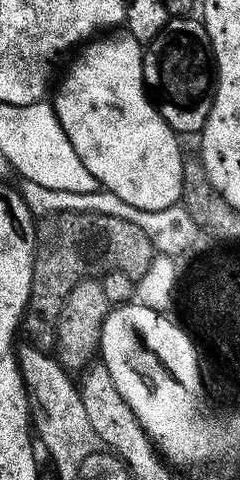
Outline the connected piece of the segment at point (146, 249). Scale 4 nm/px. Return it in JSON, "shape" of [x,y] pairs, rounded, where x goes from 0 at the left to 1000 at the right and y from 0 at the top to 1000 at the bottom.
{"shape":[[[246,440],[175,450],[146,475],[146,550],[129,579],[129,617],[88,675],[121,715],[179,733],[229,721],[229,671],[296,604],[350,581],[425,577],[458,565],[513,565],[575,585],[600,577],[650,535],[646,515],[600,477],[438,446]]]}

